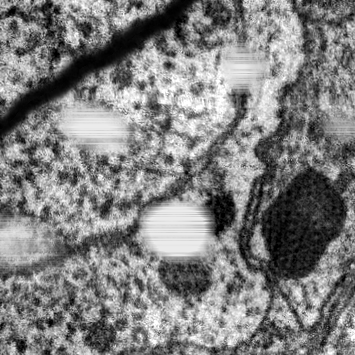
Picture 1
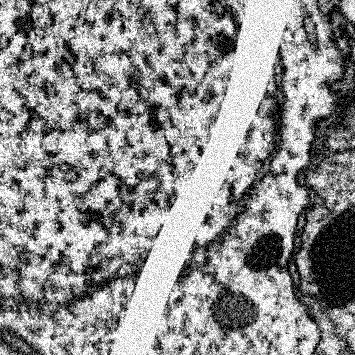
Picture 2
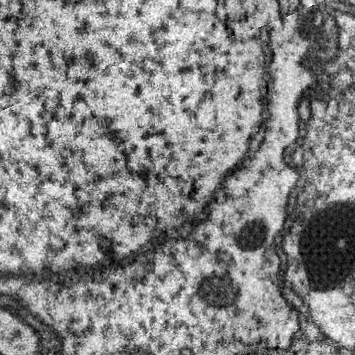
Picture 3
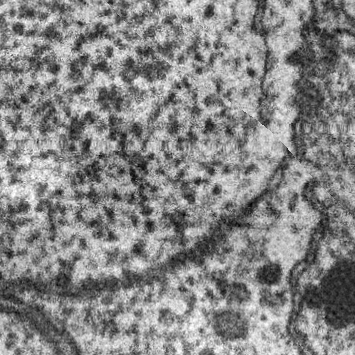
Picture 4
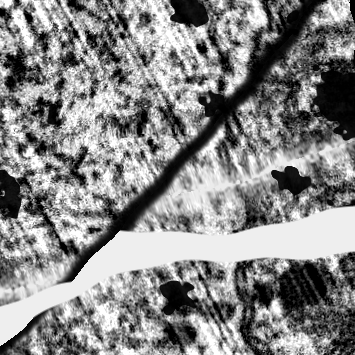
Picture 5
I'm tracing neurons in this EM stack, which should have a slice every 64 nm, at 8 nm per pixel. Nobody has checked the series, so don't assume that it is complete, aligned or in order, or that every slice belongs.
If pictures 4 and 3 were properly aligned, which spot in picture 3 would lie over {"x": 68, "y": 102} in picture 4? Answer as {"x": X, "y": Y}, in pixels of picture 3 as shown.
{"x": 7, "y": 97}

